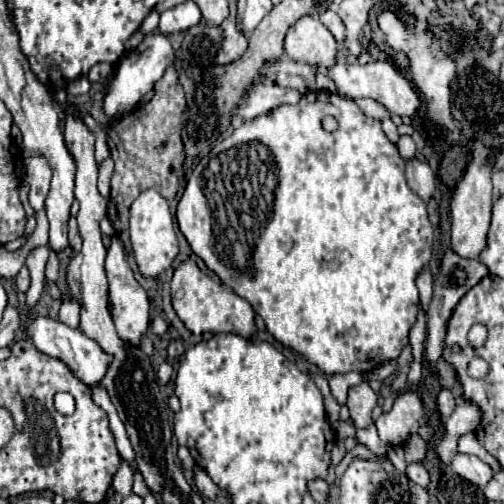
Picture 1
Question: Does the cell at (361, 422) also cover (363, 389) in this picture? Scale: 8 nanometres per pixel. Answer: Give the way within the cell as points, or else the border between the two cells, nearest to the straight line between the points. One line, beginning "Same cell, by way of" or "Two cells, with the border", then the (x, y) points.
Same cell, by way of (365, 406)

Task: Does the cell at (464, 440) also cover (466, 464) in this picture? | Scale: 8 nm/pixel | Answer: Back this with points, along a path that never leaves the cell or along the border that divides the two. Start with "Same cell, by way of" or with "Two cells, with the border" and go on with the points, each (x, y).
Two cells, with the border (457, 452), (476, 455), (487, 465), (493, 467), (496, 472)

